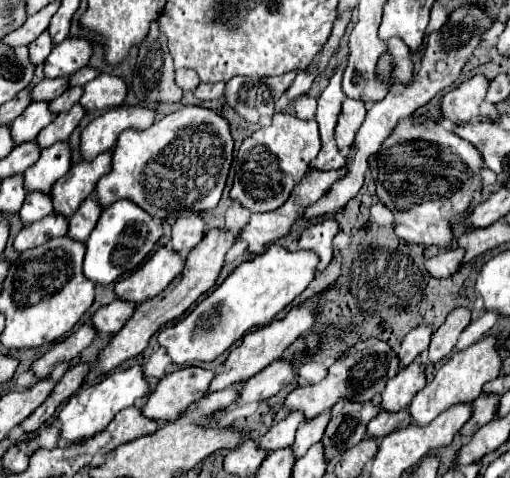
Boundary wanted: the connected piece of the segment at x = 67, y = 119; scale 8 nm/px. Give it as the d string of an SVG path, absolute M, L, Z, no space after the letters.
M76 103L70 111L66 111L66 113L58 113L56 115L56 119L46 127L46 129L42 129L40 133L38 133L38 145L40 145L40 149L44 149L44 147L50 147L50 145L54 145L56 141L66 141L68 137L70 137L70 133L76 129L76 125L80 123L80 119L84 117L84 109L82 109L82 105L80 103Z

